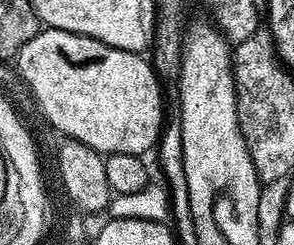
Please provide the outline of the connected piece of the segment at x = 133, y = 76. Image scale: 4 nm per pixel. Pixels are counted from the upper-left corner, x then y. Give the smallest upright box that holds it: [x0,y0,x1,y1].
[16,28,164,156]

